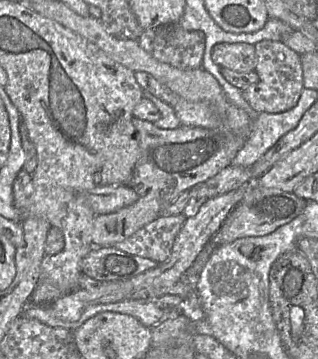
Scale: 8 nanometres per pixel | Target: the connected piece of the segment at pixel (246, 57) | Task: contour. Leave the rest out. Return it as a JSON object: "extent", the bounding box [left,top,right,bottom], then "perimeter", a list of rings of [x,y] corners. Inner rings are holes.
{"extent":[212,43,257,73],"perimeter":[[[218,43],[212,49],[213,61],[222,68],[247,73],[257,65],[255,45],[250,43]]]}

